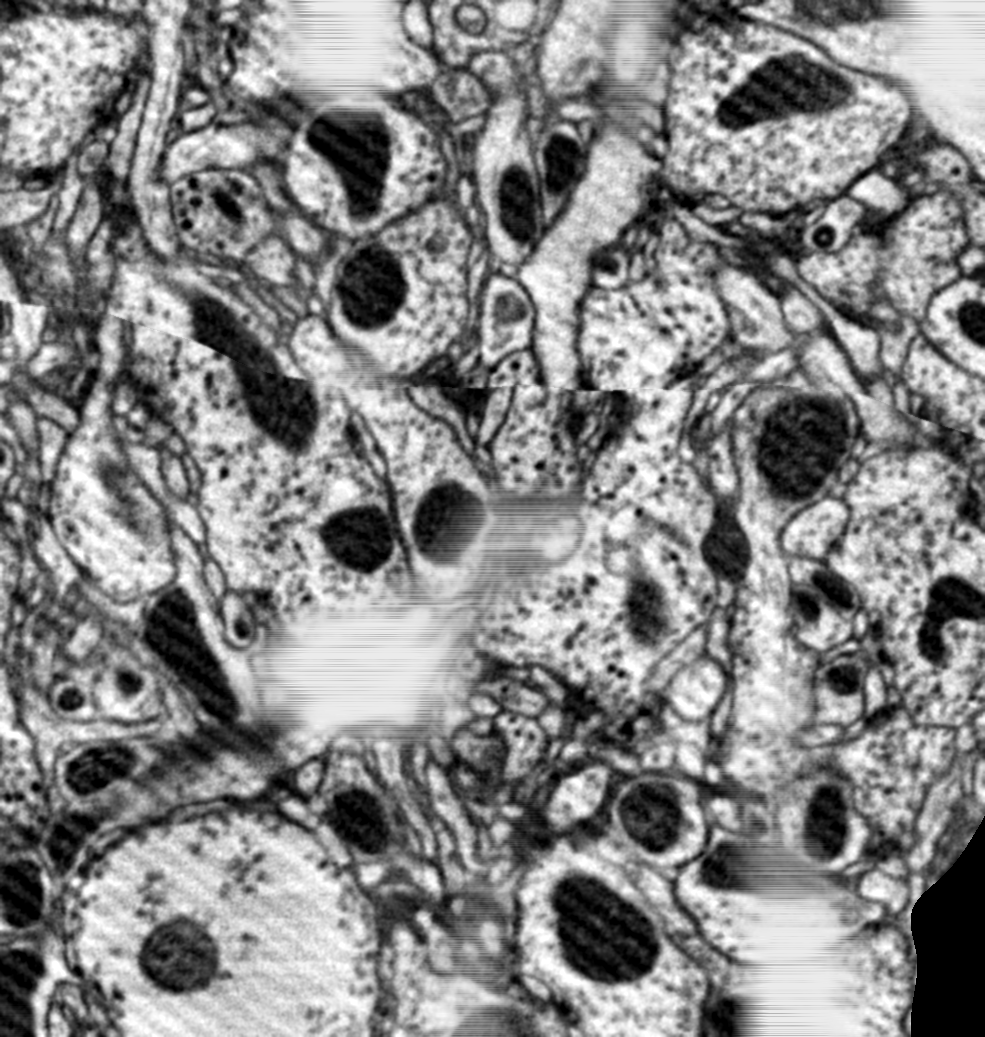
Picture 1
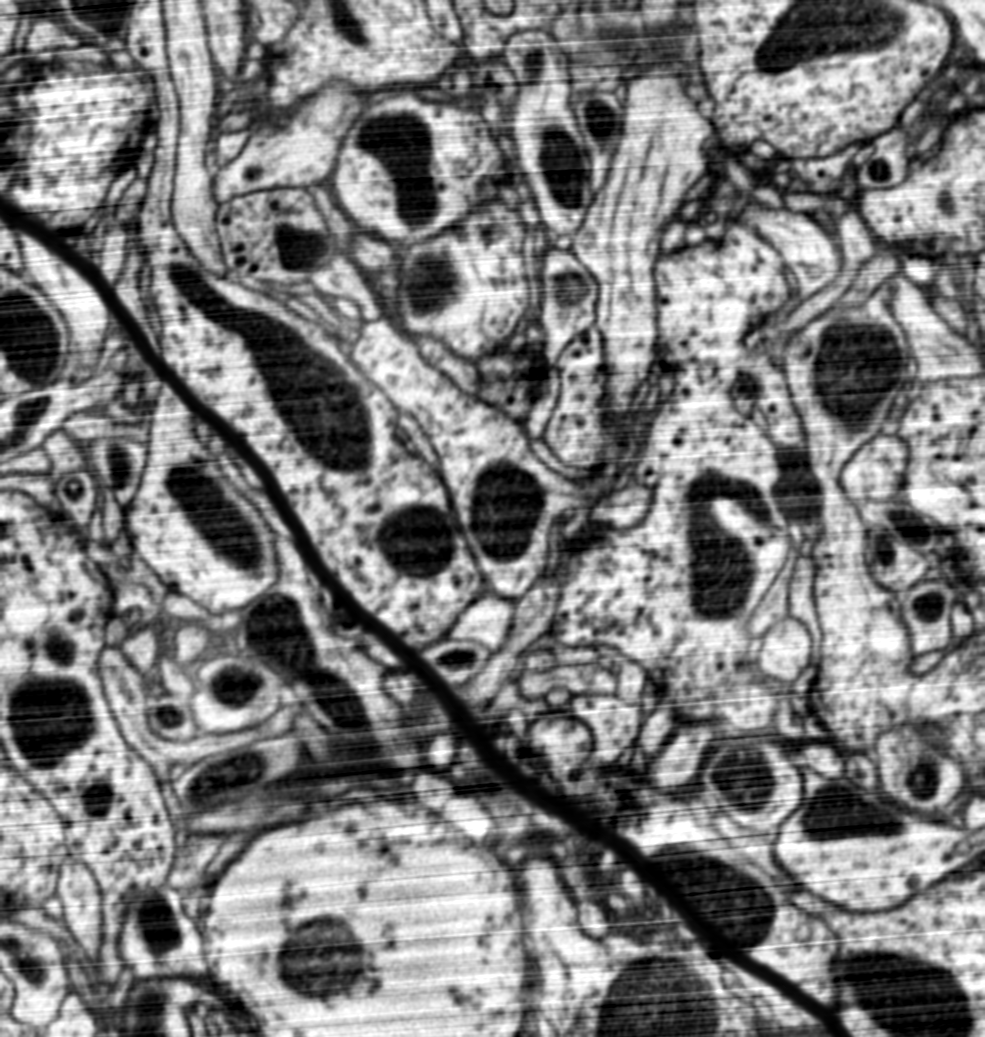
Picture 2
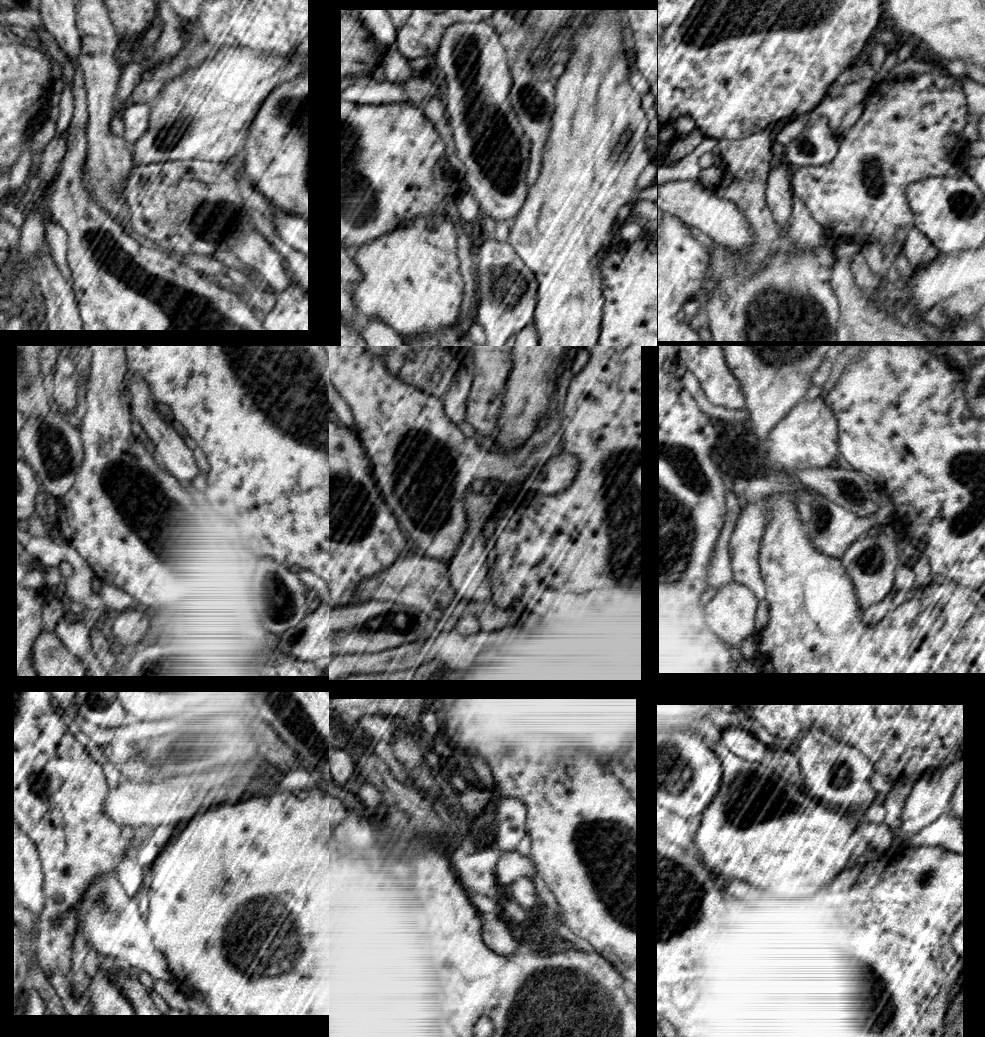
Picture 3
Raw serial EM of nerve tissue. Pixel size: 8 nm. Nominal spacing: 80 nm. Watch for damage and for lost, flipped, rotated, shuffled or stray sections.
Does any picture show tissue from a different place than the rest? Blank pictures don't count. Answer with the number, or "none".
none

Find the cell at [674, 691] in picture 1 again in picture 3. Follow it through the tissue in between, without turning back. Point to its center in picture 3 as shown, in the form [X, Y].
[732, 616]

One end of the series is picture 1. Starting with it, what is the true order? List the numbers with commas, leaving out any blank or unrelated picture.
1, 2, 3

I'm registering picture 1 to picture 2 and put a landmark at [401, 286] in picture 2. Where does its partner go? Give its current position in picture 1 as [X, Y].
[342, 285]

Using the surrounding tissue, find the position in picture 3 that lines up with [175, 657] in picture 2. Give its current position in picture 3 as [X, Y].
[111, 648]

